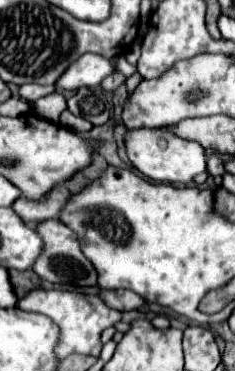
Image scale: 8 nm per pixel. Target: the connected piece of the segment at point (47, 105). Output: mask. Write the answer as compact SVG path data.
M52 93L52 95L46 95L46 97L38 99L38 101L34 101L32 107L34 107L38 117L48 119L52 123L58 123L60 113L66 109L66 99L60 93Z

